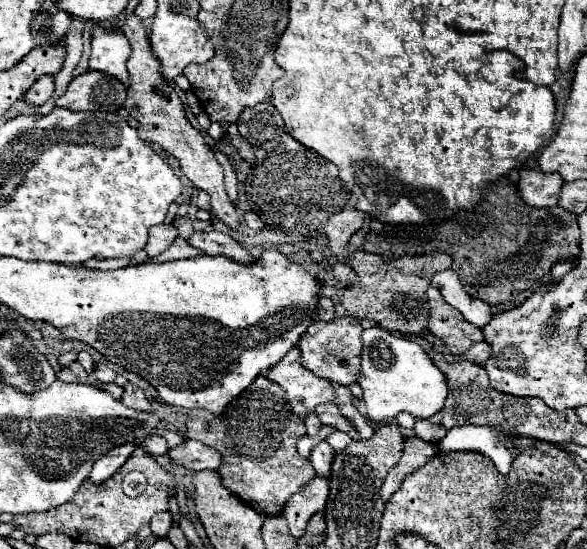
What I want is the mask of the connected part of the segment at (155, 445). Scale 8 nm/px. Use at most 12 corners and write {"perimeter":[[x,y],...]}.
{"perimeter":[[161,435],[145,439],[145,449],[153,455],[165,455],[169,447]]}

